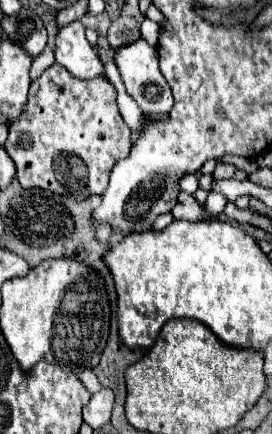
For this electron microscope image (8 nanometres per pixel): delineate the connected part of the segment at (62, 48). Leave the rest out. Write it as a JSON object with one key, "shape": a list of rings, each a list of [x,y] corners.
{"shape":[[[79,20],[59,30],[55,60],[77,78],[95,78],[95,74],[105,76],[103,62],[85,40],[85,26]]]}

